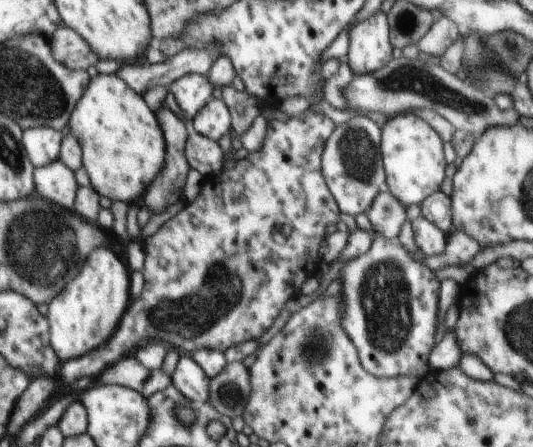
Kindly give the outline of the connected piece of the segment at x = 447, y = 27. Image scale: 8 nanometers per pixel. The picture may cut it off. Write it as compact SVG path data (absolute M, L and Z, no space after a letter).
M448 17L433 22L430 30L417 42L420 51L430 56L441 57L446 49L459 38L461 30Z

